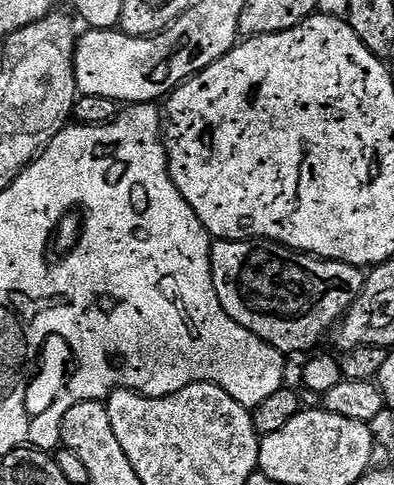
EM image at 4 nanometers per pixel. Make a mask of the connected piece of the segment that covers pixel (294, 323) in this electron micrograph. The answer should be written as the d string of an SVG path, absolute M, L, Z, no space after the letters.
M215 239L210 246L210 273L216 286L216 298L220 298L220 306L224 306L227 314L240 322L244 330L256 334L256 338L268 342L283 354L309 353L309 348L346 315L352 298L360 295L366 284L363 269L356 266L335 260L322 260L319 256L295 252L293 248L285 248L282 244L257 240Z

